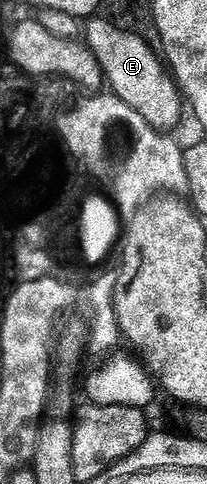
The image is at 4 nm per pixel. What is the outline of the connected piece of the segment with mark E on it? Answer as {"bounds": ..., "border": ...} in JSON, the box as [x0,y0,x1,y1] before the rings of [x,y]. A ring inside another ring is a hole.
{"bounds":[84,17,184,132],"border":[[[91,17],[85,23],[84,41],[100,64],[105,85],[111,86],[112,94],[138,112],[156,131],[170,132],[182,118],[184,98],[167,63],[160,57],[159,51],[155,47],[154,51],[140,35],[130,30],[118,30],[116,23],[102,17]]]}

